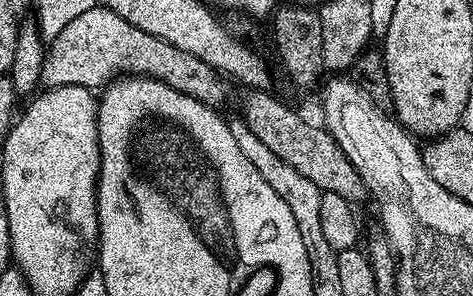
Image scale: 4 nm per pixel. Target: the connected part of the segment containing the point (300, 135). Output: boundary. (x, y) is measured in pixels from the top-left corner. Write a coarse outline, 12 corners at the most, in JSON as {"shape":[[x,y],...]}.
{"shape":[[266,90],[248,130],[321,192],[359,205],[366,183],[325,127]]}

